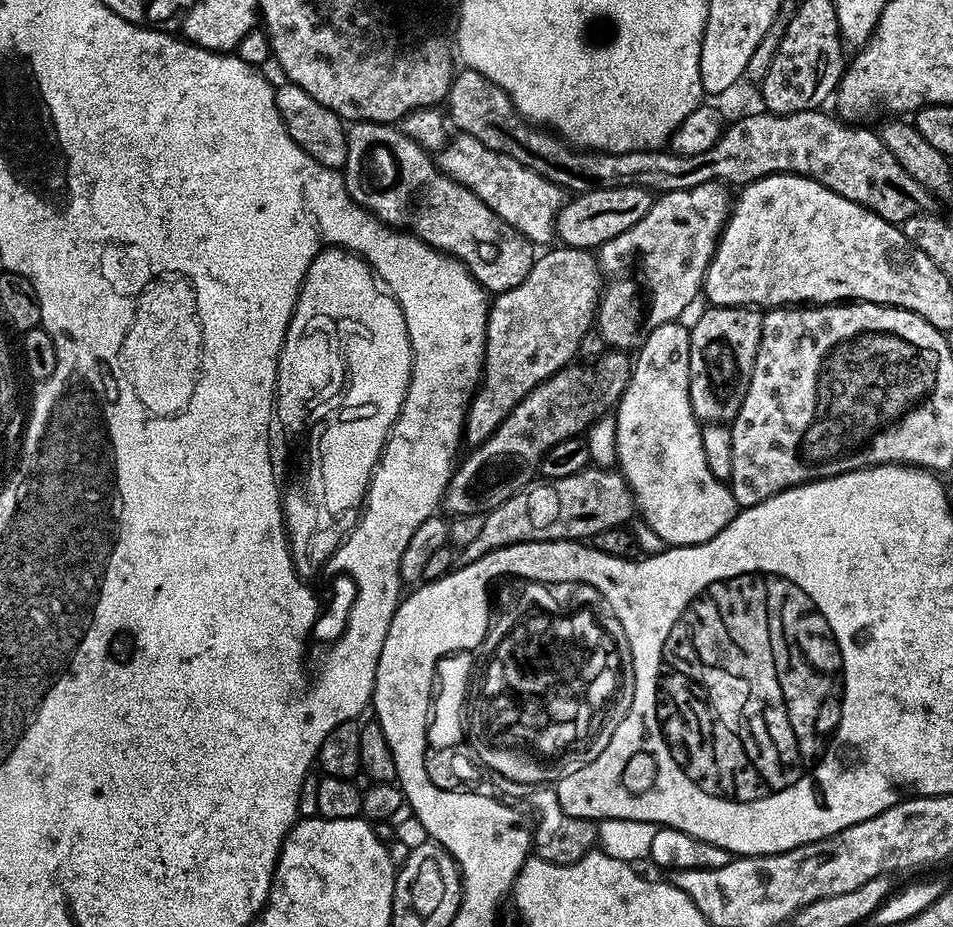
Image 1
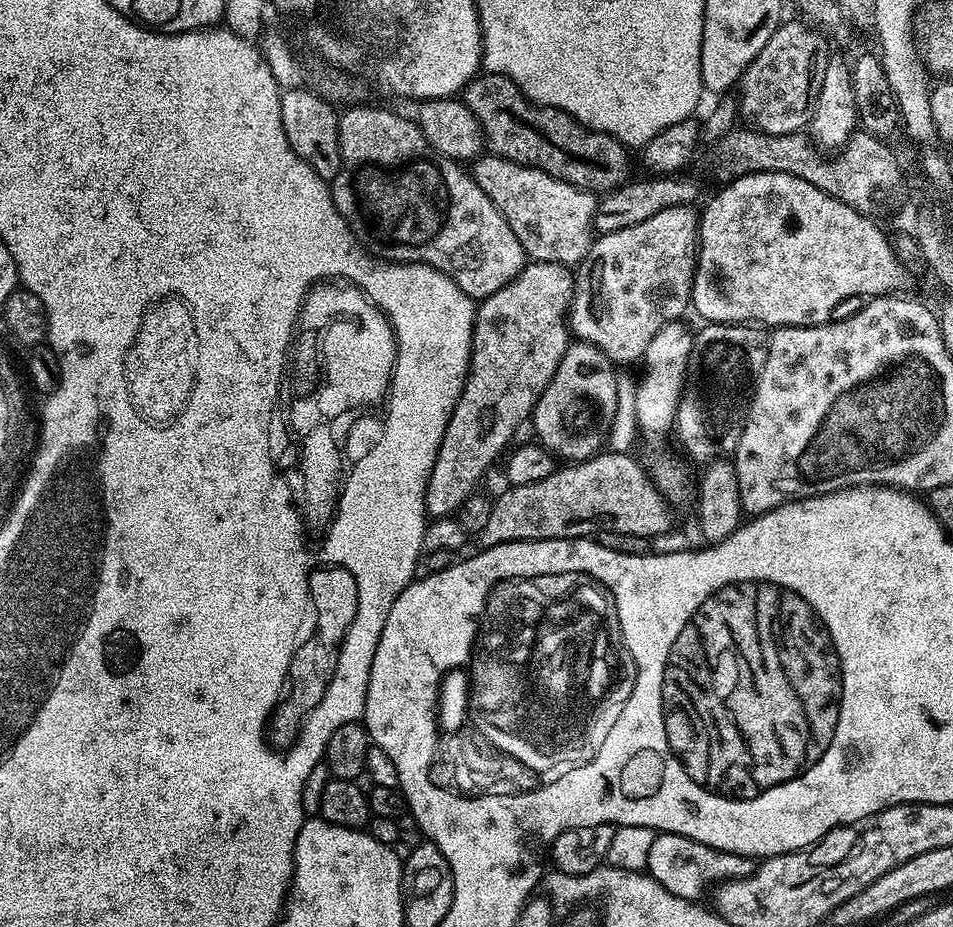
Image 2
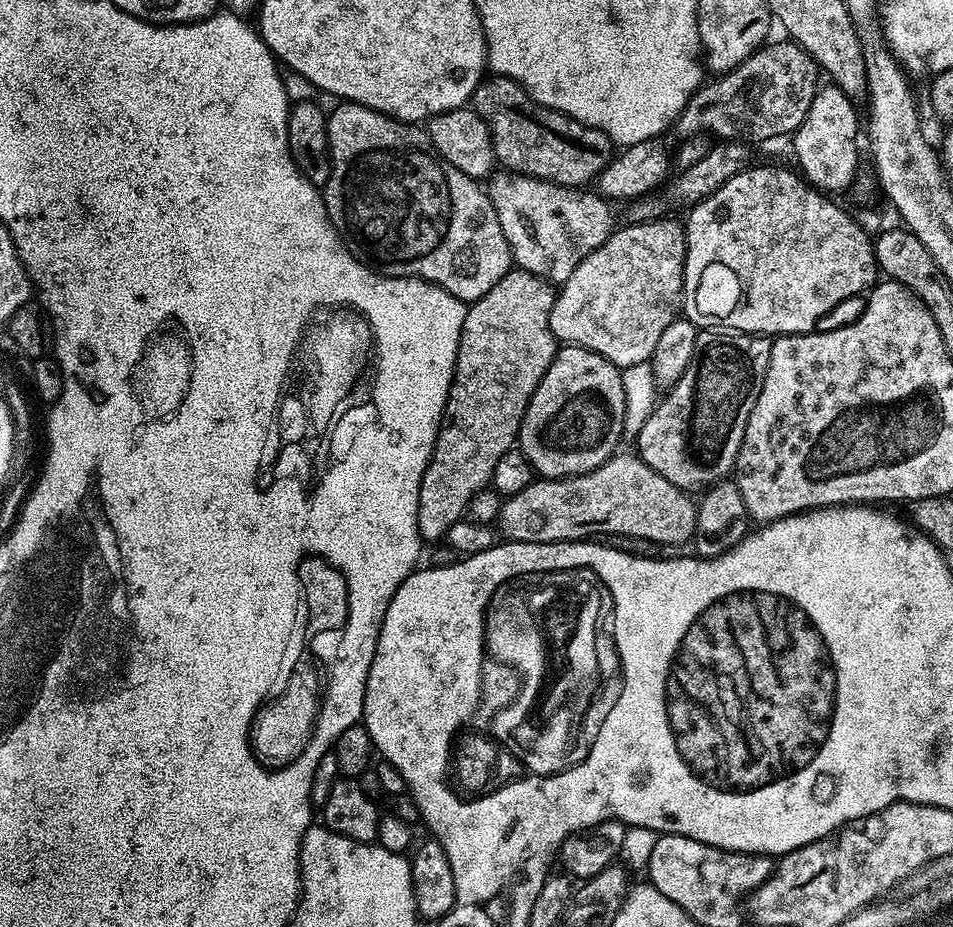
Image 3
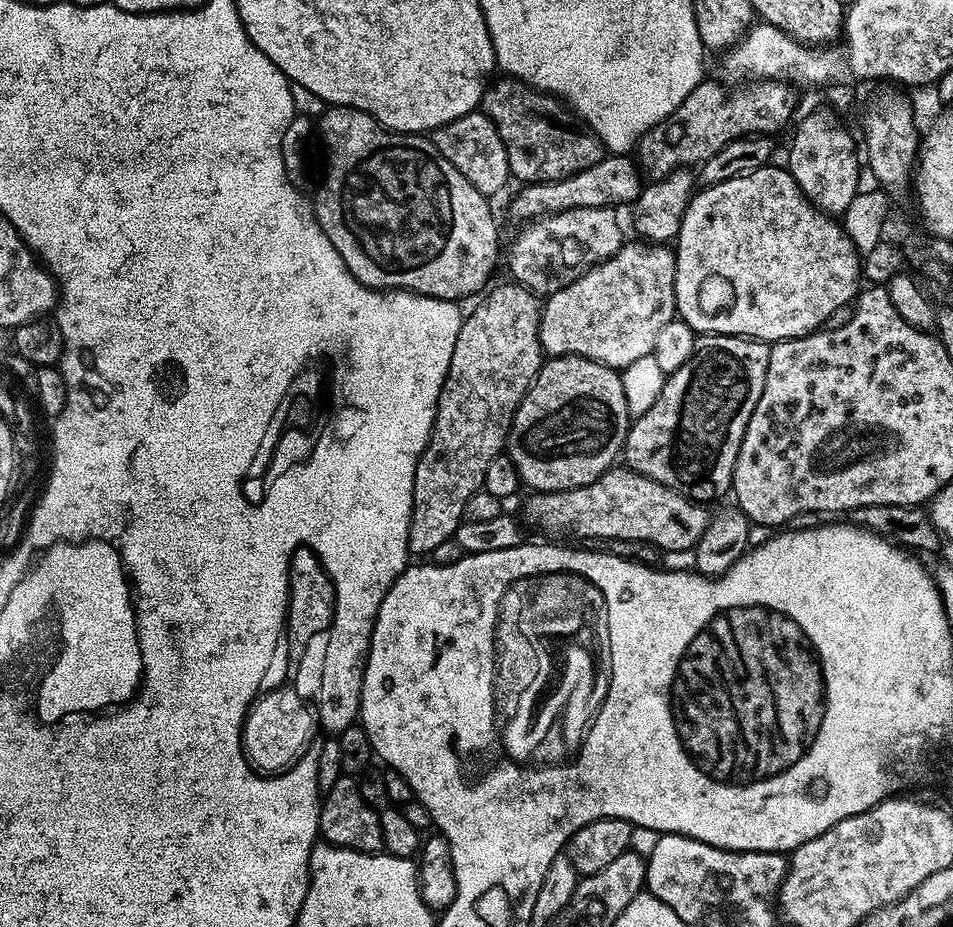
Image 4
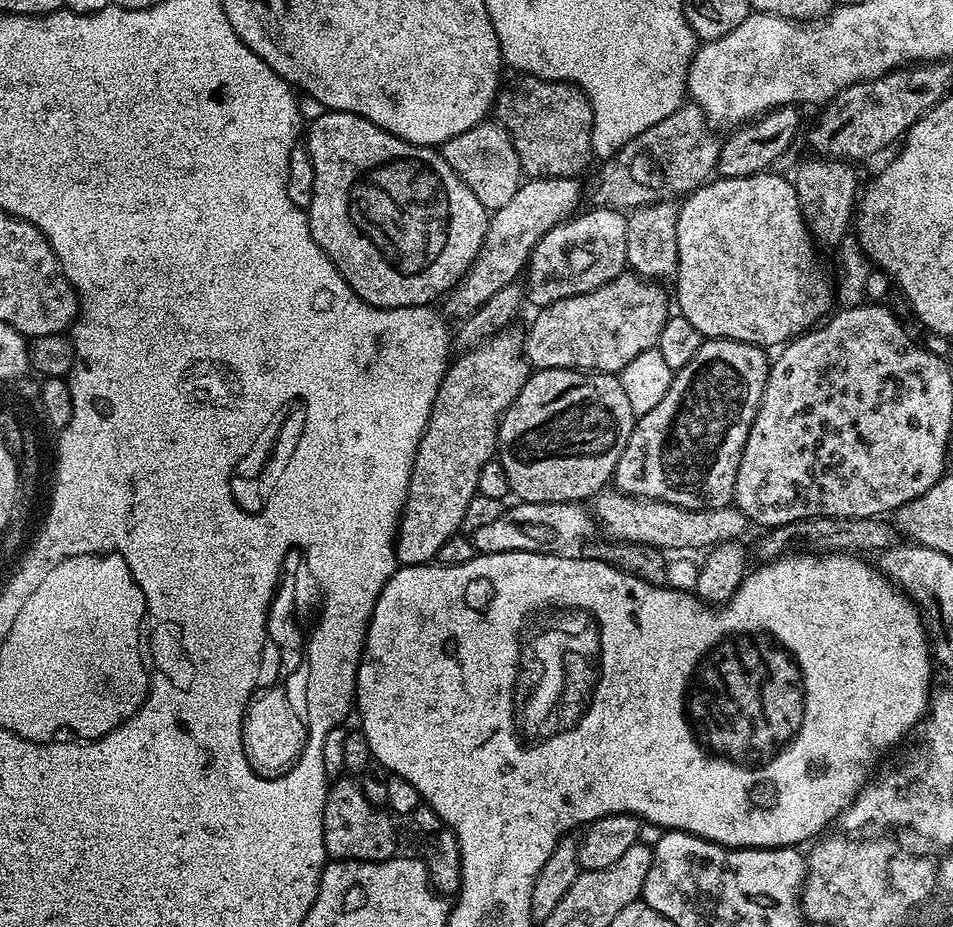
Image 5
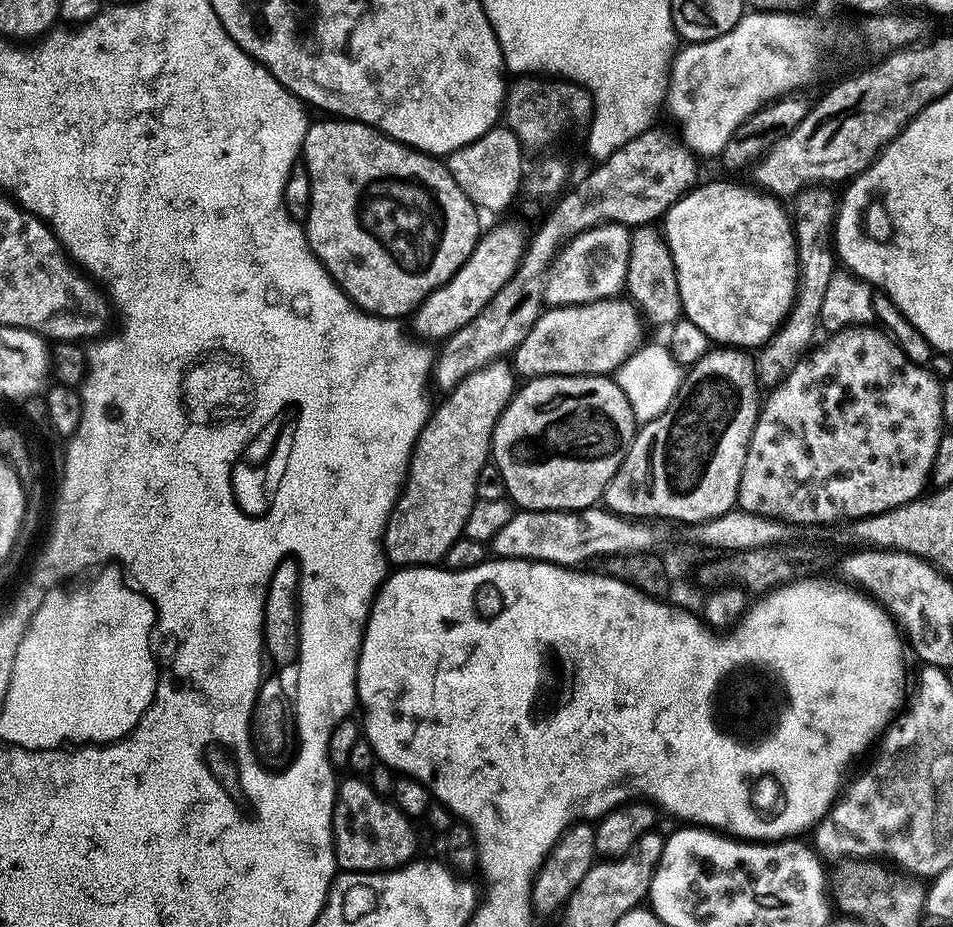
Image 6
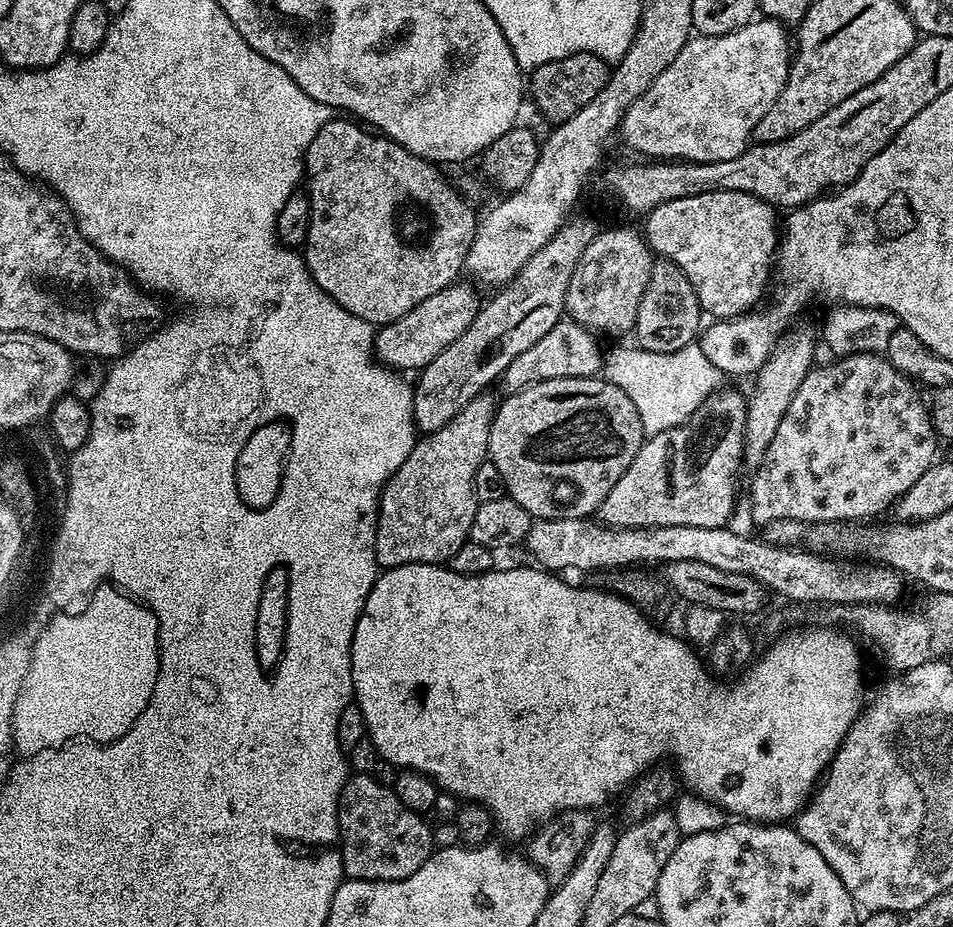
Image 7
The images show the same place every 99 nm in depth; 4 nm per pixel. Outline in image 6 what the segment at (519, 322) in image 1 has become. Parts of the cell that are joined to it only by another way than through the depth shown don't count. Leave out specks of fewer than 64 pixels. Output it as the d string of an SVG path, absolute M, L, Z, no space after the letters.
M504 362L495 364L487 364L484 368L474 370L474 374L470 374L466 378L462 378L462 382L458 382L458 386L452 389L443 397L444 401L440 405L431 409L428 420L424 424L424 429L420 431L420 437L416 440L416 445L412 448L412 458L408 462L408 475L400 489L399 496L392 506L392 512L388 516L388 524L384 528L384 554L385 557L393 565L396 566L432 566L437 562L443 561L450 550L453 543L464 535L464 527L470 518L470 510L476 505L476 483L478 482L478 470L482 470L484 464L489 463L490 453L492 451L492 431L498 422L498 418L504 413L504 407L512 399L518 387L517 377L514 375L513 369L504 365Z

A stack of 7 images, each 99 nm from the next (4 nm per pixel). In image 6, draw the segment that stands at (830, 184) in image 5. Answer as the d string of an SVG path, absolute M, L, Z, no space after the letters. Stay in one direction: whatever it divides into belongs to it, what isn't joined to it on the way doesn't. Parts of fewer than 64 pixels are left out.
M806 188L795 199L796 212L793 213L793 232L796 235L796 252L798 273L796 280L795 302L788 312L787 318L780 325L779 331L763 345L759 351L760 356L756 358L757 381L764 387L775 388L780 385L781 381L788 376L799 360L809 351L813 345L813 338L818 333L820 316L822 310L822 301L826 295L827 283L836 271L836 255L834 251L834 225L836 217L836 198L832 196L829 189L826 188Z

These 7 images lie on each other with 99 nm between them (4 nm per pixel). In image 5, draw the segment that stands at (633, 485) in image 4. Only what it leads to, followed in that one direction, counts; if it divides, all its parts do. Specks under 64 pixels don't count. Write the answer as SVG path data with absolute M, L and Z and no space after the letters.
M619 490L596 493L590 504L593 521L605 537L613 540L642 542L661 550L668 548L711 549L723 540L740 540L750 522L735 506L726 508L679 508L661 500L646 500L643 496L628 496Z

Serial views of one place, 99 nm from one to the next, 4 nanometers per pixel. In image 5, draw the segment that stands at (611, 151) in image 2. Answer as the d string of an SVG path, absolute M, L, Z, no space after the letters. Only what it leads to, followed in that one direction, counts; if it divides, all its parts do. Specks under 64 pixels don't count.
M520 74L515 78L517 80L513 84L505 83L497 91L494 116L512 139L521 173L528 178L579 177L579 172L594 160L592 107L586 94L575 84L562 80L543 80L527 74Z

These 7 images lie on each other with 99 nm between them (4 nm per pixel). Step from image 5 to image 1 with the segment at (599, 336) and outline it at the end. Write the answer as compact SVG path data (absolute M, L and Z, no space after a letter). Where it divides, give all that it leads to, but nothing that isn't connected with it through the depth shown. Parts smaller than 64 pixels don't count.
M706 182L690 190L674 190L657 195L649 213L632 228L610 238L598 249L600 267L616 276L612 285L603 289L598 305L598 331L605 345L612 350L636 350L658 326L681 319L680 315L701 295L704 275L716 253L720 231L732 211L734 196L723 182Z

